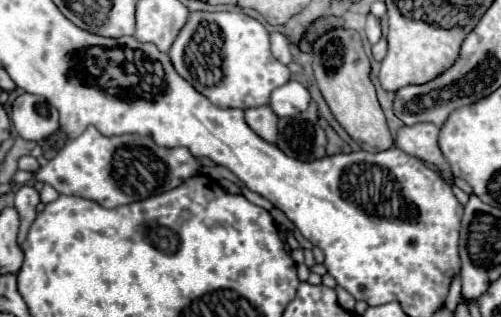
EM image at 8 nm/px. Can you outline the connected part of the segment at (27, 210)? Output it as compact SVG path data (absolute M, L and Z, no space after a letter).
M22 186L16 190L16 210L20 214L20 234L18 240L22 242L28 234L30 224L36 218L36 206L40 204L40 194L32 186Z

